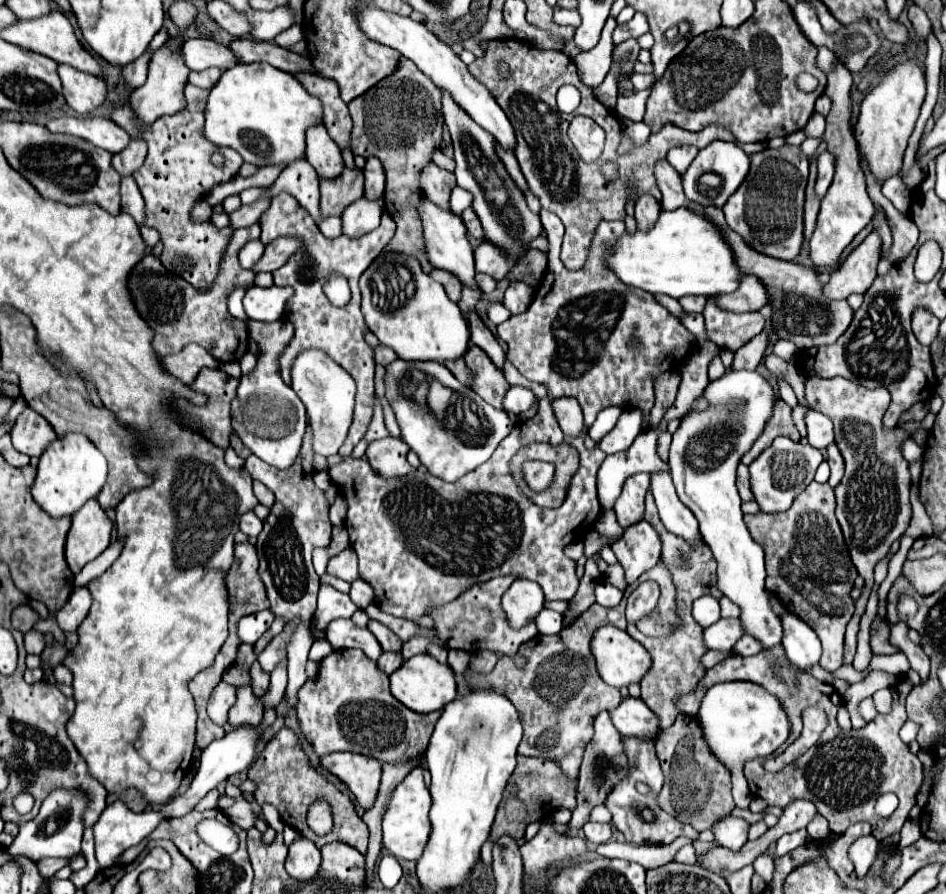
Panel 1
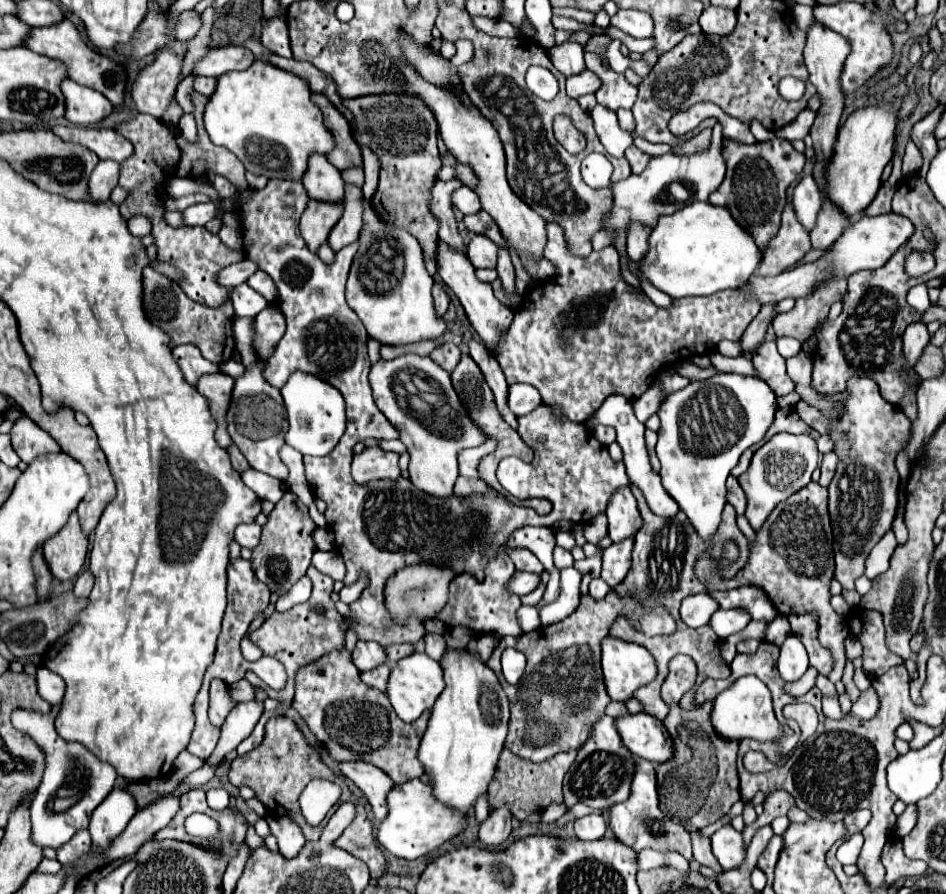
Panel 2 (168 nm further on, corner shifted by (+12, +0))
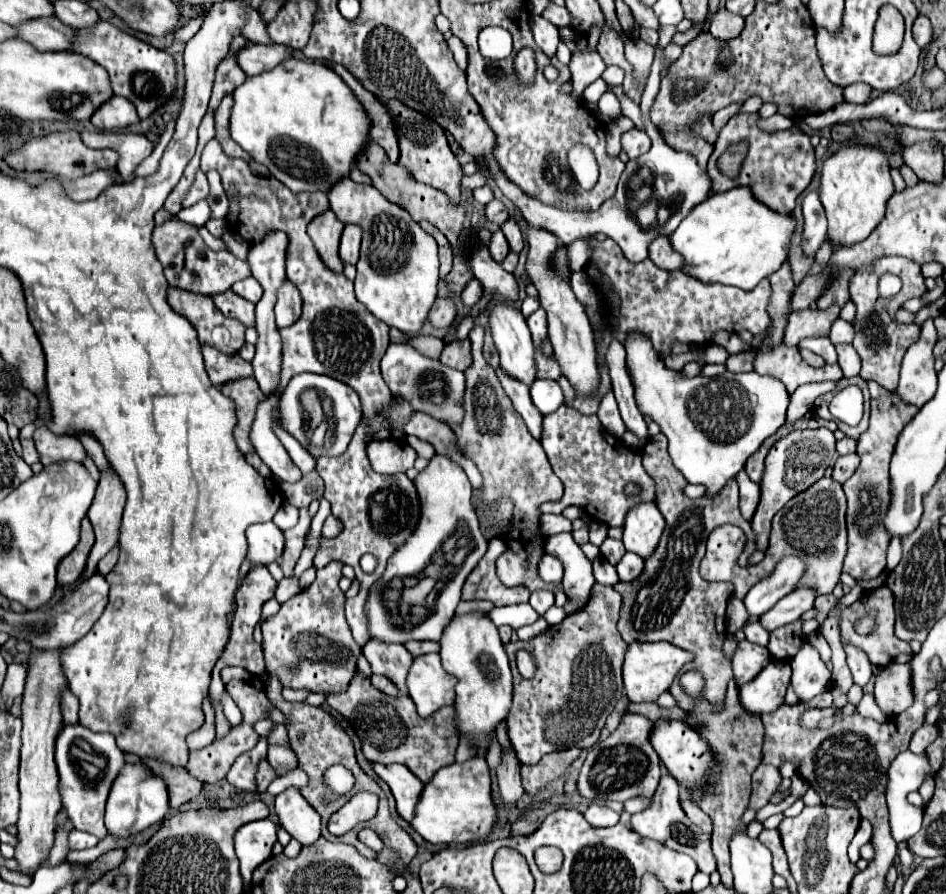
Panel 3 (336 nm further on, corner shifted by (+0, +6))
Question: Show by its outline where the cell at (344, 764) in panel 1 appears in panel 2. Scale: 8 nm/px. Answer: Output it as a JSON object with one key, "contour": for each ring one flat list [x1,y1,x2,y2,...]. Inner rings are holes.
{"contour":[[349,762,349,764,339,764,339,772,353,780,361,792,367,796,373,814,377,820,383,820,389,812,387,806,387,794,395,786,395,782,379,768,367,764,367,762]]}

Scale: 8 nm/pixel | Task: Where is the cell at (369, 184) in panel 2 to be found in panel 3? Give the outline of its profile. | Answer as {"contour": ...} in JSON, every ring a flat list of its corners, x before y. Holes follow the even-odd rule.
{"contour":[[327,62,327,66,331,70,335,70,343,82,351,88,353,96,361,102,363,110,367,112,369,120,371,120,371,130,369,130,369,136,373,142,377,142,389,156,391,162,397,162,399,158,399,146,397,146,397,136,395,136,395,130,393,130,393,122,391,122,391,116,389,112,385,110,385,106,381,104,381,100,377,96,373,96,369,90,365,90,355,78,353,74,349,74,341,64,335,64,335,62]]}

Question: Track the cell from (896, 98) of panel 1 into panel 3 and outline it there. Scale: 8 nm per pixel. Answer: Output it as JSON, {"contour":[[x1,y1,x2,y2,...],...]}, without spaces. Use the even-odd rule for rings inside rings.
{"contour":[[843,144,833,156,823,162,821,170,821,202,829,220,829,238,833,244,855,244,871,234,885,214,887,198,895,192,889,174,889,154,877,146]]}

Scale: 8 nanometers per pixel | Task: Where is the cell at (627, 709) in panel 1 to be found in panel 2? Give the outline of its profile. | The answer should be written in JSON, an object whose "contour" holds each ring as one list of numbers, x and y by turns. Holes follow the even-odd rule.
{"contour":[[627,714,617,718,623,744,639,758,663,764,673,758,673,740,663,722,649,714]]}

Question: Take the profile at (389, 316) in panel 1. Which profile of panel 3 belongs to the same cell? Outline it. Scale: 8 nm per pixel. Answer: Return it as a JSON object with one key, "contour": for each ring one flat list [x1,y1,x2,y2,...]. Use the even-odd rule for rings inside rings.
{"contour":[[345,176,327,196,331,210,341,222,359,224,363,228,361,258,357,262,355,278,357,300,387,326,399,328,405,334,419,334,439,290,437,242,409,216,405,208,389,202,375,186,357,184]]}

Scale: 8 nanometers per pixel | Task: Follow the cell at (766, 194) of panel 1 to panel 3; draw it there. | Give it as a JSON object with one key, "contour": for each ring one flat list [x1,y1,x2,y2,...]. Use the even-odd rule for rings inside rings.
{"contour":[[737,114,733,116,723,130,719,132,719,138,715,142,715,150,709,158,707,170,713,178,713,190,717,192,727,192,731,188,739,188,739,186,747,186,751,188,753,196,765,204,767,208,775,210,777,214,791,214,795,208,795,200,797,196,809,186,813,172,815,172,815,150,809,142,809,136,803,134,799,130,799,126,793,126,789,130,781,130,781,132,773,132,773,134,765,134,757,128,755,124,755,114],[741,140,747,140,749,150,747,156,743,160,743,166,739,170,739,176,729,178,725,176,719,166,717,160,719,156,733,144,739,144]]}

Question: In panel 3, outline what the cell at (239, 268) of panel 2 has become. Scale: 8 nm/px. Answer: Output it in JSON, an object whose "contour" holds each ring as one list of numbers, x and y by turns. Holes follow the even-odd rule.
{"contour":[[171,218,163,226,155,228,153,244,155,244,155,250,157,250,157,258,165,268,167,282,171,286,177,286,177,288,183,288,183,290,189,290,189,292,213,296,217,292,229,290,235,282,251,276,249,264,245,260,235,258,227,250,213,252,209,246,205,246,205,242,199,236,195,226,185,224,177,218]]}

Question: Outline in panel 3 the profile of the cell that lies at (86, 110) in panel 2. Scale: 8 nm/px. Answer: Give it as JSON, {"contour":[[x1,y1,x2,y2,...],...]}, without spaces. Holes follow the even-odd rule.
{"contour":[[111,96,91,116,91,124,99,130,125,128,125,126,135,124,135,122,139,122,135,106,129,100,121,98,121,96]]}

